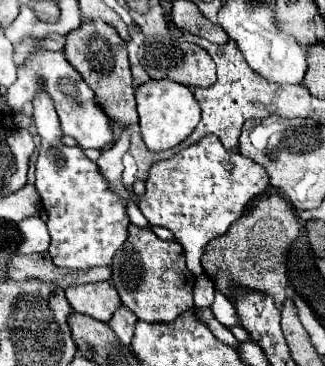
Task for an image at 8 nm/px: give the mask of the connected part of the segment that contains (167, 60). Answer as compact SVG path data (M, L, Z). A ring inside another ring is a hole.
M145 36L143 44L139 46L139 62L145 68L145 72L155 78L155 80L175 80L185 86L201 86L207 88L217 80L215 74L215 62L211 56L197 44L189 44L183 40L167 40L167 38L155 38L155 36Z

